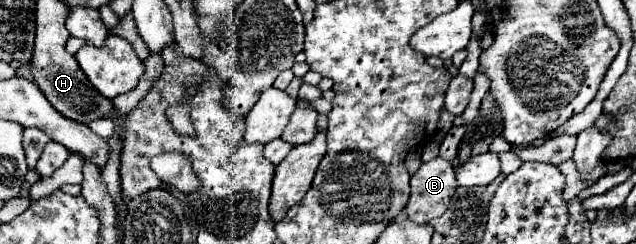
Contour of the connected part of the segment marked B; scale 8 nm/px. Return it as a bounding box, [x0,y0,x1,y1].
[407,157,457,223]

